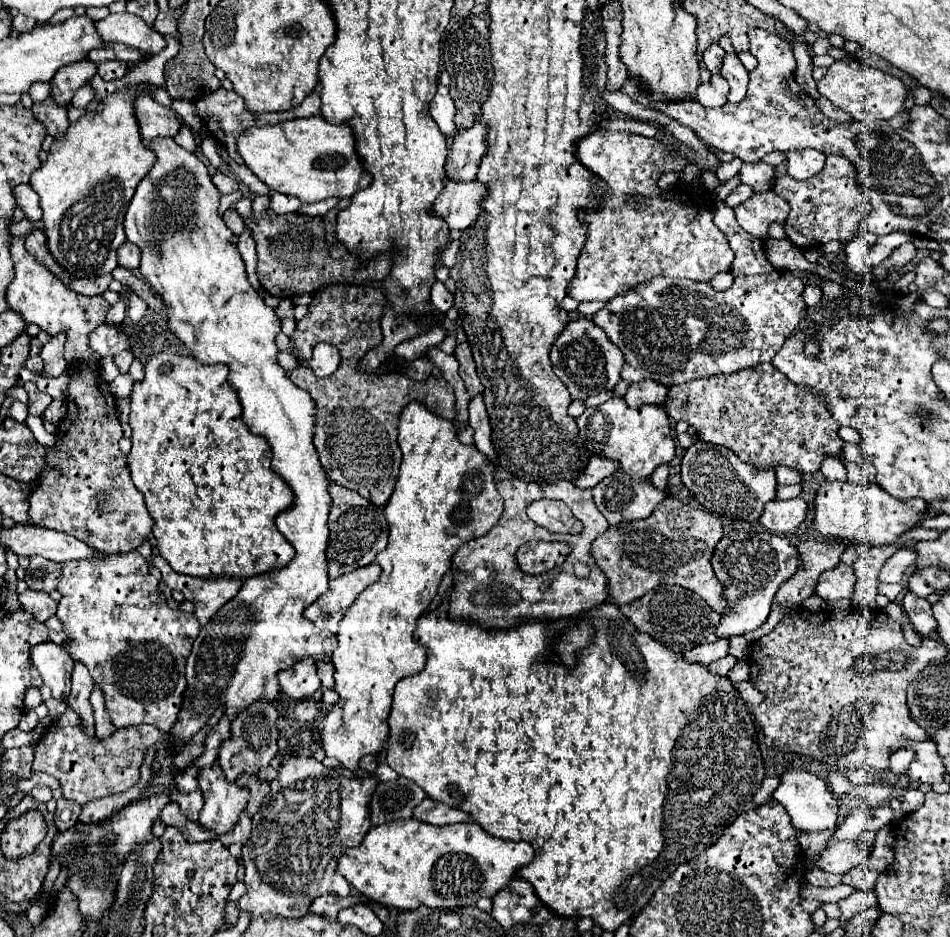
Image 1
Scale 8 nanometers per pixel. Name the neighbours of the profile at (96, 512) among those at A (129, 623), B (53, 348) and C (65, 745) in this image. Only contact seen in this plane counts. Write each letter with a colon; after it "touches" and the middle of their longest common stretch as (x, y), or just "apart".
A: touches (123, 552)
B: touches (63, 348)
C: apart

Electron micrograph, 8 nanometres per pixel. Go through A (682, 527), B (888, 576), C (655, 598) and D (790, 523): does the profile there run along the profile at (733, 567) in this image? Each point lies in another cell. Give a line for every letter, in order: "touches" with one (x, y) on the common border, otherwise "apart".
A: touches (719, 578)
B: apart
C: touches (717, 626)
D: touches (774, 533)

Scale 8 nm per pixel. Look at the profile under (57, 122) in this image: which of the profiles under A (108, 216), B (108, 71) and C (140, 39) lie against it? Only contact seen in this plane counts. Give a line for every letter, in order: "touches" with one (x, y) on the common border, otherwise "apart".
A: touches (64, 133)
B: apart
C: apart

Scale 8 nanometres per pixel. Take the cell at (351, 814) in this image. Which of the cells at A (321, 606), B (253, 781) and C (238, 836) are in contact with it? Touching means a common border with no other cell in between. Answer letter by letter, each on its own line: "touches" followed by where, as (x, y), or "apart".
A: apart
B: touches (262, 799)
C: touches (250, 831)

